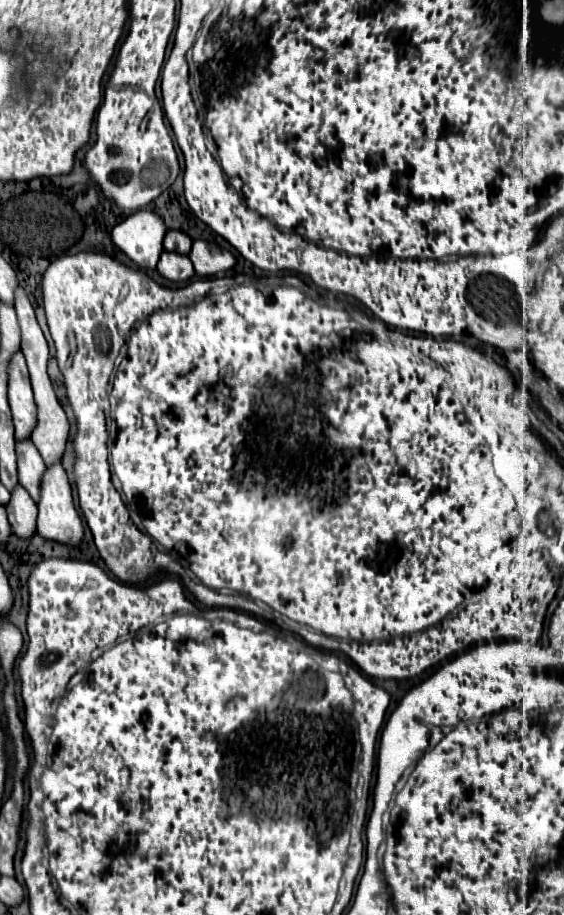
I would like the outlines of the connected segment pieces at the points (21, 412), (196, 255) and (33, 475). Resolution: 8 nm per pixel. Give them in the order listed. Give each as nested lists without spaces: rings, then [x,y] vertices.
[[[16,351],[8,363],[8,403],[16,427],[16,439],[24,439],[34,429],[34,397],[22,351]]]
[[[194,241],[188,257],[198,277],[212,277],[220,271],[230,269],[236,263],[230,251],[222,253],[218,247],[210,247],[206,241]]]
[[[30,437],[16,443],[16,457],[20,485],[30,493],[32,499],[38,499],[38,475],[42,475],[42,467],[46,467],[46,463],[32,445]]]

